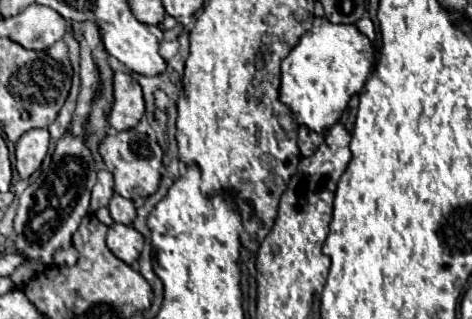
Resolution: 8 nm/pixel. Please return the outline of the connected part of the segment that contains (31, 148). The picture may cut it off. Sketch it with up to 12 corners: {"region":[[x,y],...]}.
{"region":[[29,129],[17,141],[17,171],[29,179],[49,149],[47,129]]}

